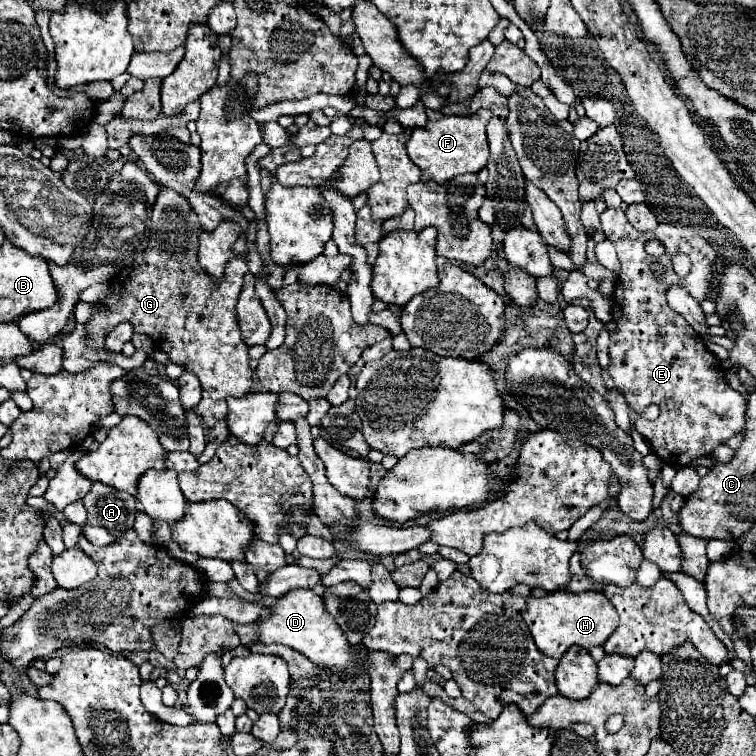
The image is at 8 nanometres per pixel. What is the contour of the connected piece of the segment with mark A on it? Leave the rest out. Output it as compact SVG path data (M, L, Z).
M92 484L92 490L84 496L84 506L88 510L88 520L82 526L82 532L86 538L96 546L110 546L122 532L130 530L134 526L134 514L136 514L136 498L128 492L118 492L116 488L106 488L106 484Z

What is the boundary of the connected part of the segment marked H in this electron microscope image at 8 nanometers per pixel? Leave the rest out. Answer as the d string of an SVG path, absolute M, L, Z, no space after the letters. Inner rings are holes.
M562 590L548 592L548 596L544 598L528 596L524 622L528 624L530 634L540 652L552 658L560 658L570 646L582 646L586 650L602 646L618 626L618 612L610 604L610 600L598 590L590 590L584 594L572 594Z

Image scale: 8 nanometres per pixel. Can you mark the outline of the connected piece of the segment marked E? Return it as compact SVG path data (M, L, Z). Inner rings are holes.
M608 208L602 212L600 220L606 238L614 244L622 264L612 294L612 316L618 328L610 332L608 374L634 412L632 428L644 436L652 452L664 464L684 468L728 442L734 434L742 432L746 424L746 400L726 384L720 360L706 348L694 328L686 324L684 316L678 316L678 312L666 304L666 288L670 288L670 284L686 288L694 300L704 302L716 278L718 252L690 226L660 224L652 232L638 232L620 208ZM652 238L664 246L662 256L650 256L646 252L646 242ZM676 254L686 254L692 262L692 268L684 278L676 276L672 268L672 258ZM652 262L660 262L666 268L662 282L654 280L650 274ZM650 404L660 408L656 420L642 418L642 412Z

